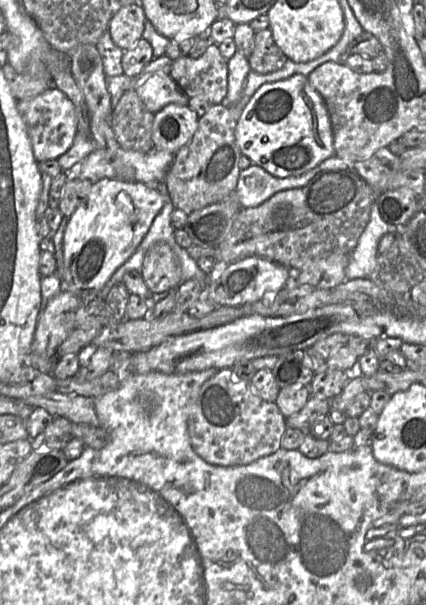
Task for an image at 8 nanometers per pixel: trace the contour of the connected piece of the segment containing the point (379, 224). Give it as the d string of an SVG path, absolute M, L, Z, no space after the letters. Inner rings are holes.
M374 202L369 221L357 246L350 254L346 267L346 280L369 278L377 263L378 244L381 237L387 233L396 233L397 228L399 227L389 224L381 218L379 208Z

